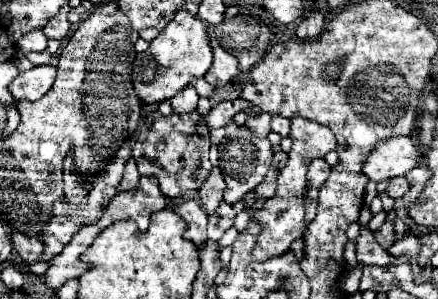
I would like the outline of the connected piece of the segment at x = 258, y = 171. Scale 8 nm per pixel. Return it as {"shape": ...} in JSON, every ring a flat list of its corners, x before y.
{"shape":[[230,122,226,126,226,132,228,132,228,136,218,146,218,152,220,152,220,170,222,170,222,176,226,182,224,200,228,204,234,204,234,202,242,200,246,192,252,192,264,180,264,176,272,164,272,144,266,138,252,136,250,130,246,130,244,126,240,128,234,122]]}

